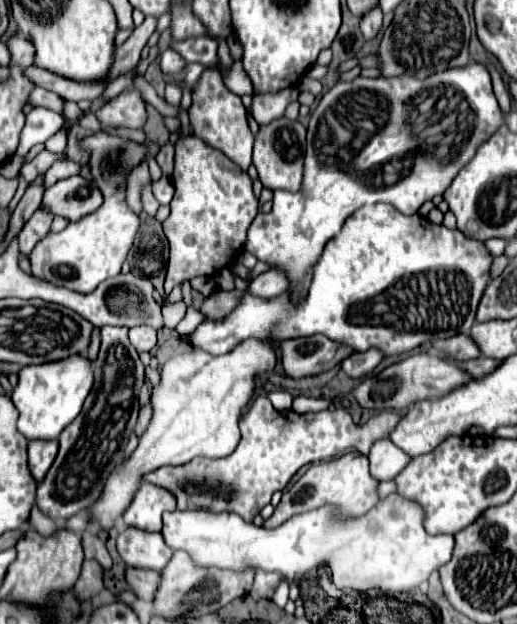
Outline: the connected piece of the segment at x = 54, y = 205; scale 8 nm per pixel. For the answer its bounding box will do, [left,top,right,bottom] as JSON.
[41,175,103,223]

